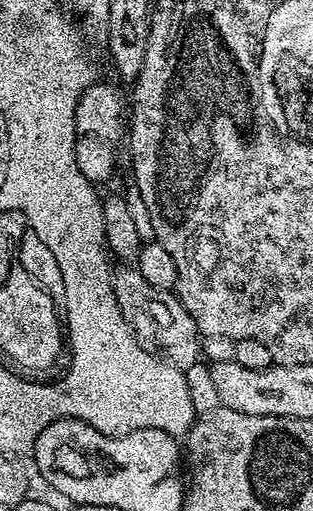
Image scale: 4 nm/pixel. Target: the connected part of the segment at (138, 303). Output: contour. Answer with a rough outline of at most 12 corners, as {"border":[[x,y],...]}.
{"border":[[134,267],[112,275],[114,299],[140,346],[185,371],[200,328],[175,292]]}

